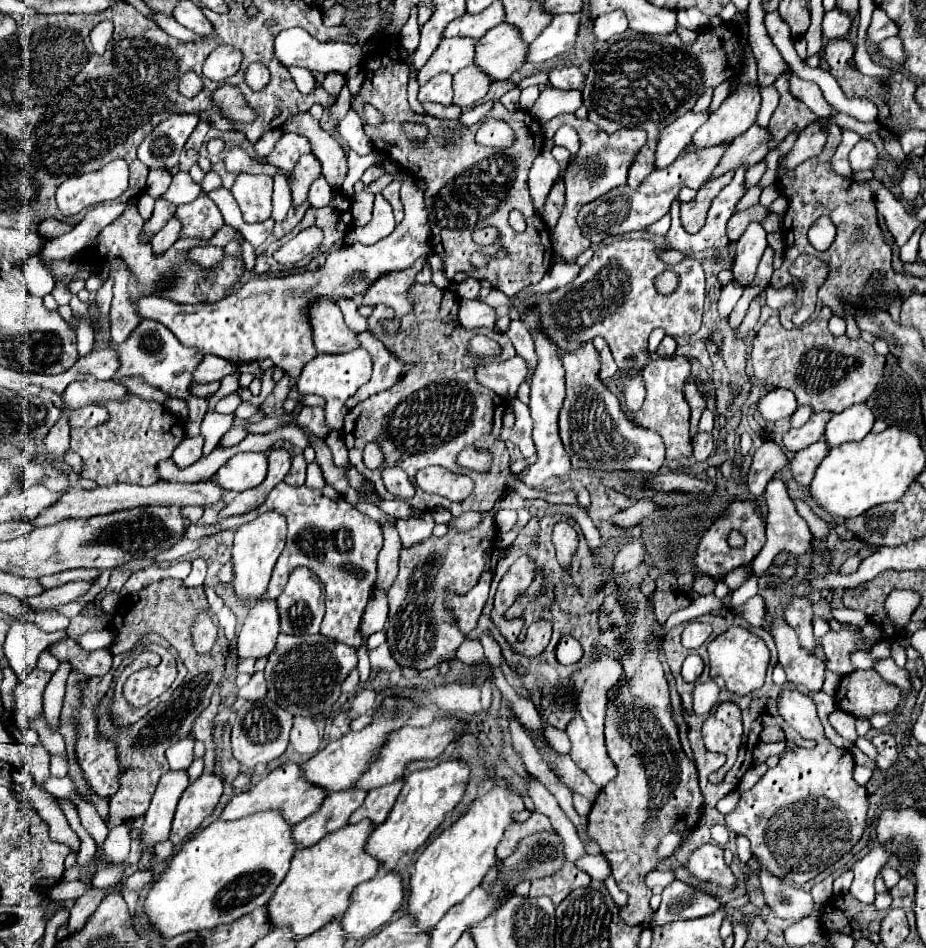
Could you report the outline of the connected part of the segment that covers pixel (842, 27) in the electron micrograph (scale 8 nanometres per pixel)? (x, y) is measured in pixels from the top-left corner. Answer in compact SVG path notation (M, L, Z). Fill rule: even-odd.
M839 7L831 9L825 13L823 17L823 37L825 39L839 39L839 37L845 37L847 31L851 29L853 21L849 15L845 15L843 11L839 11Z

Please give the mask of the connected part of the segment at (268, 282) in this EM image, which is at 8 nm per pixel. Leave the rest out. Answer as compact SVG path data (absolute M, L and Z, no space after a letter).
M403 177L401 201L405 205L405 219L389 237L385 237L373 245L353 243L353 245L347 245L341 249L333 249L333 251L329 251L325 265L319 267L317 271L305 271L305 273L287 275L287 277L253 277L243 287L239 287L237 291L227 295L227 299L219 299L215 303L183 305L183 303L169 301L165 297L143 297L137 303L139 313L143 319L153 319L153 321L159 321L165 327L169 327L175 333L175 337L187 347L199 347L201 351L223 357L235 365L253 363L253 361L269 357L275 365L283 367L289 377L297 379L301 369L305 367L305 363L309 363L317 355L315 345L311 341L311 327L309 327L307 319L303 319L303 307L307 307L307 303L311 303L311 299L315 299L315 295L329 297L329 299L333 299L333 303L337 303L339 299L357 299L363 295L363 291L367 291L367 287L371 287L371 283L375 283L375 279L379 279L379 275L387 275L391 271L403 271L403 269L411 267L411 263L415 263L415 259L419 259L431 251L431 229L427 223L423 191L419 187L415 187L411 177Z

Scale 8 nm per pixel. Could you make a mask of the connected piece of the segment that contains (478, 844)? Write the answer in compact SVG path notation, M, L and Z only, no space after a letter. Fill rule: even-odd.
M495 785L487 795L473 801L469 813L457 819L445 829L415 861L415 873L409 879L407 915L415 919L417 927L429 931L439 919L459 901L463 901L483 879L489 867L495 865L495 849L505 833L505 827L513 823L511 813L523 811L523 799L509 793L505 787Z

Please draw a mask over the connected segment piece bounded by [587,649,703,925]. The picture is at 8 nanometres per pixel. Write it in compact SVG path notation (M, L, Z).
M651 649L643 659L637 677L627 681L627 685L619 691L615 701L609 701L605 721L605 745L611 761L615 761L617 765L617 777L611 783L607 783L607 787L603 787L597 795L593 809L589 813L587 835L599 845L601 853L607 857L619 889L629 895L627 905L619 907L621 919L629 925L641 925L645 919L653 915L653 909L649 907L651 889L645 885L645 875L649 871L655 871L661 863L661 857L655 851L659 841L667 833L677 831L681 833L681 843L685 843L689 835L695 831L695 825L699 827L703 805L703 797L697 787L695 765L685 757L677 737L677 727L671 717L669 705L669 687L655 649Z

